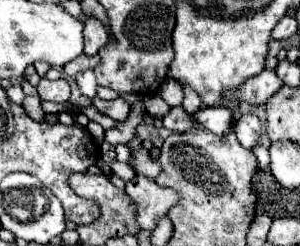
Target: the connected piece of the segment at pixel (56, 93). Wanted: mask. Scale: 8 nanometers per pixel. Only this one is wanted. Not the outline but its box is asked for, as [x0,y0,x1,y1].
[38,78,70,104]

